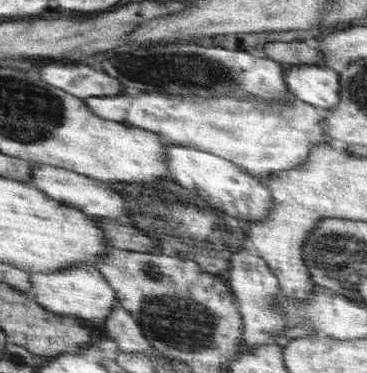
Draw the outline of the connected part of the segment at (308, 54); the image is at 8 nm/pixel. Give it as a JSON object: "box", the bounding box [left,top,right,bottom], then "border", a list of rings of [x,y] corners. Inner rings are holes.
{"box":[261,42,323,66],"border":[[[271,42],[261,54],[290,66],[323,65],[323,53],[319,48],[311,48],[307,42]]]}

